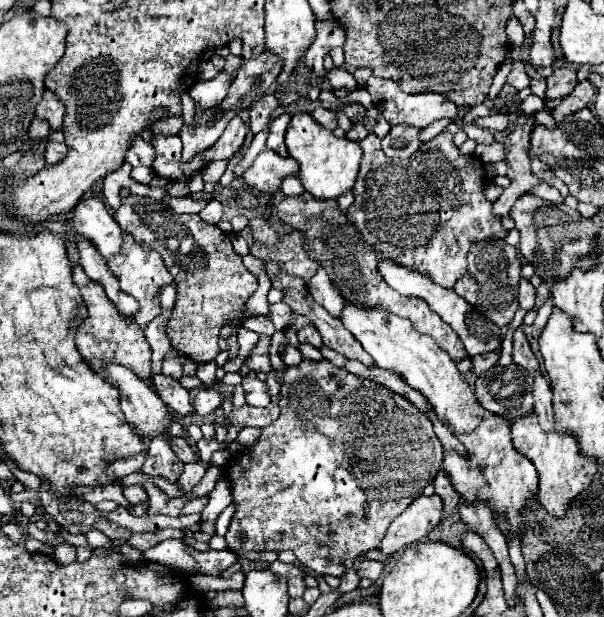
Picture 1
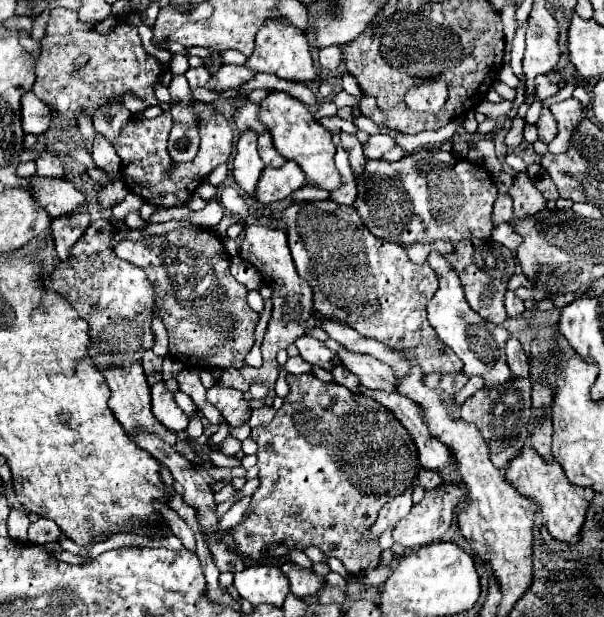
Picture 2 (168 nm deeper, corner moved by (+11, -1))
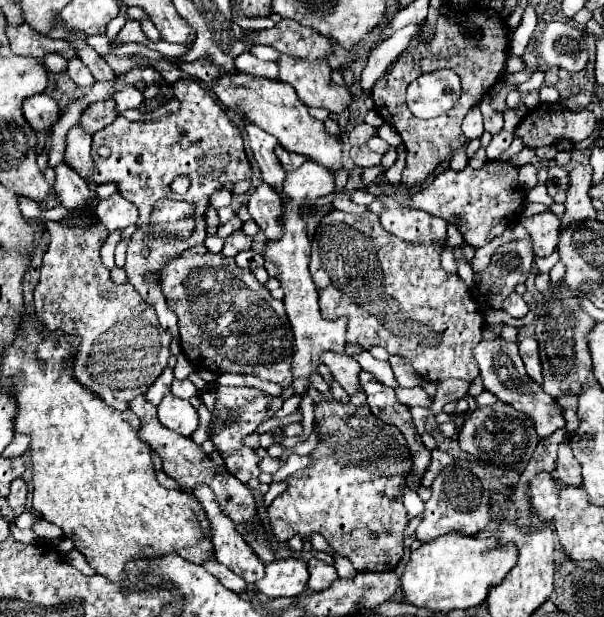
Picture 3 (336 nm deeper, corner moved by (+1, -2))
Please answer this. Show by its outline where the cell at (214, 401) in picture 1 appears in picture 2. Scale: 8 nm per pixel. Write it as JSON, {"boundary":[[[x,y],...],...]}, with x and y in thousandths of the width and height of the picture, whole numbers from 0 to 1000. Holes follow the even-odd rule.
{"boundary":[[[354,622],[341,635],[341,648],[364,665],[364,671],[377,681],[381,690],[397,690],[414,677],[414,658],[407,655],[404,639],[397,632]]]}

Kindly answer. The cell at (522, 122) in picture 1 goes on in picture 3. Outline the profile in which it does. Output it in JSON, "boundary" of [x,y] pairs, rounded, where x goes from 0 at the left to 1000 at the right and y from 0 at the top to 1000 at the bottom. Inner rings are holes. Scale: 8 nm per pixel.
{"boundary":[[[904,342],[884,352],[874,352],[868,368],[874,371],[881,391],[884,391],[884,413],[887,417],[907,417],[921,397],[924,397],[924,381],[927,381],[927,355]]]}

